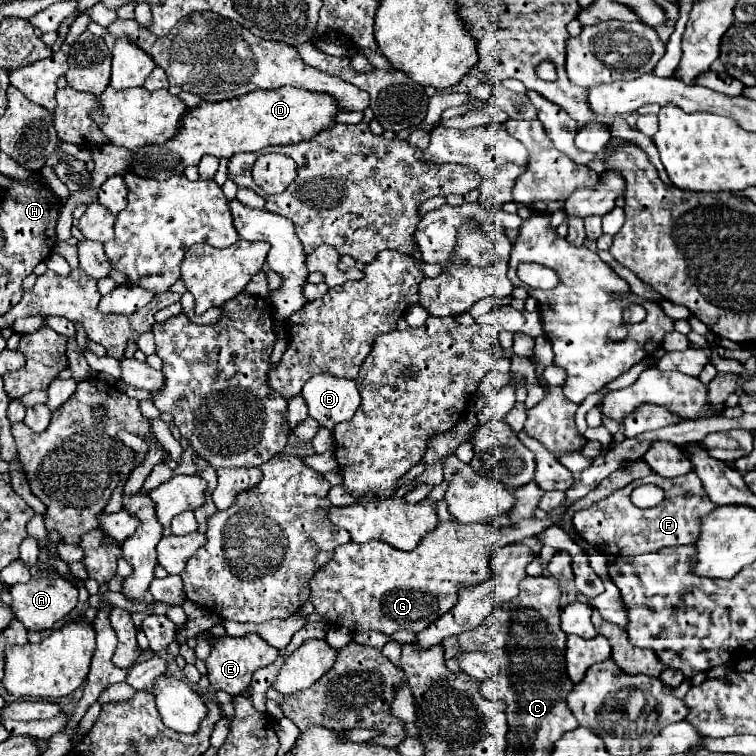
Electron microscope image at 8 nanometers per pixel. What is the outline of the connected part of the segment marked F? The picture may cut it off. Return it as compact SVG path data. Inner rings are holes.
M688 472L680 478L660 478L658 474L650 474L640 482L634 480L628 486L616 490L608 498L592 504L586 510L574 514L574 530L580 538L592 544L600 554L606 556L636 556L657 552L666 546L680 546L680 544L694 544L700 538L700 518L716 510L716 504L704 494L702 482L694 472ZM640 484L656 484L666 490L666 498L656 508L640 510L630 502L630 492ZM684 492L692 492L692 498L684 498Z

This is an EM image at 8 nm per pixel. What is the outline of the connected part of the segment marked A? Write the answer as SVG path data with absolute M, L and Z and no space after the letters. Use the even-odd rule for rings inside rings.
M54 568L40 570L40 578L32 578L26 584L16 584L10 588L12 594L12 612L16 618L26 626L26 630L46 630L52 628L58 620L66 618L76 602L78 602L78 590L76 586L58 574Z

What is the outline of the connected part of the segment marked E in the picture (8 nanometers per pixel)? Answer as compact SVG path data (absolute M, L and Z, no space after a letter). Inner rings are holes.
M244 634L240 638L232 638L232 636L224 636L218 638L212 646L210 656L206 658L206 668L208 668L208 678L214 690L224 690L230 696L240 696L242 692L248 690L250 682L252 682L252 674L268 664L272 664L278 658L278 650L274 646L270 646L264 638L260 638L258 634Z

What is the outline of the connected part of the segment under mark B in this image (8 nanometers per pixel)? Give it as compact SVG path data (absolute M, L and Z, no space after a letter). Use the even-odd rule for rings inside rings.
M332 374L312 376L302 388L302 398L308 404L308 414L328 430L334 430L340 422L348 422L360 406L356 382Z

